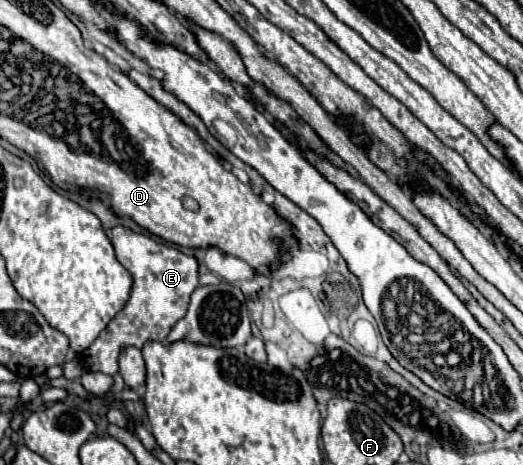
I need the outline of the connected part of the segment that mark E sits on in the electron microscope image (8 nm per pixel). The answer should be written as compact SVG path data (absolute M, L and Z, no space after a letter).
M116 225L110 229L112 247L116 251L116 259L130 271L134 283L130 297L122 311L106 325L106 329L98 335L98 339L80 353L82 367L88 371L100 371L106 375L114 375L118 371L118 351L126 345L142 347L146 341L166 341L170 329L178 319L186 315L188 301L192 291L198 287L198 261L192 255L178 251L176 247L162 245L148 235L134 233L128 227Z

